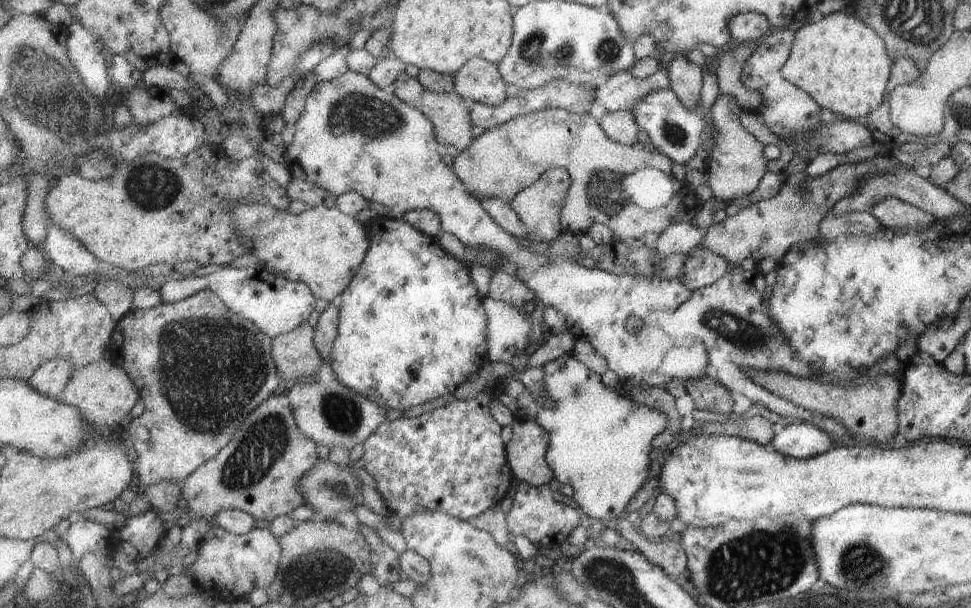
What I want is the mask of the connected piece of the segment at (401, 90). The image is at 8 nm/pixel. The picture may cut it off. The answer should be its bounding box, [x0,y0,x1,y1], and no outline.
[394,73,478,151]

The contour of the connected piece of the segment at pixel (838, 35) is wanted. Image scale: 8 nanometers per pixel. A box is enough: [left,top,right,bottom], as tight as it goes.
[780,11,891,121]

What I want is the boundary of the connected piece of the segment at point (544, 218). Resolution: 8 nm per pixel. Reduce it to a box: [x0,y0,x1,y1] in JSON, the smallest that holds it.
[509,167,572,242]

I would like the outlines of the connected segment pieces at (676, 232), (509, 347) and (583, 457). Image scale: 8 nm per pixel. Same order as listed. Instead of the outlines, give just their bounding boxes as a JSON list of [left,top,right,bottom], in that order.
[[653,222,705,258],[482,296,534,371],[499,353,669,526]]

